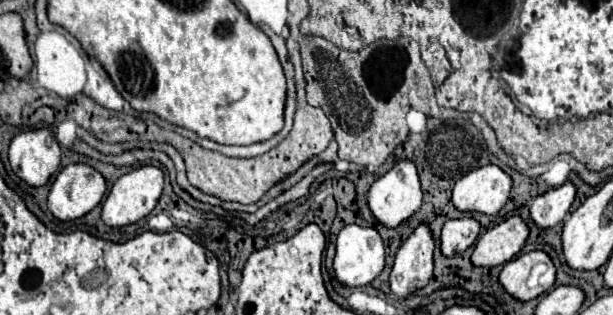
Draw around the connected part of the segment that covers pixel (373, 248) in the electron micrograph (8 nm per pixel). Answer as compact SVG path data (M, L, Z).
M349 224L345 228L341 228L341 232L337 234L337 254L333 260L333 270L337 280L347 286L347 288L361 288L361 286L369 286L383 270L385 266L385 248L381 242L381 236L377 234L377 230L373 226L357 226L357 224Z

